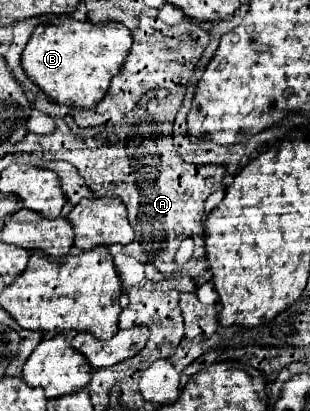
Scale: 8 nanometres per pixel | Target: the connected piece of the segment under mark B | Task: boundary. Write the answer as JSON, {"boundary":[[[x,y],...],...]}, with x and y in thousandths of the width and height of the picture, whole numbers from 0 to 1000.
{"boundary":[[[190,39],[177,54],[113,68],[74,122],[68,161],[94,195],[113,200],[165,248],[300,263],[339,238],[352,200],[390,170],[416,117],[423,78],[384,54],[294,58]]]}

